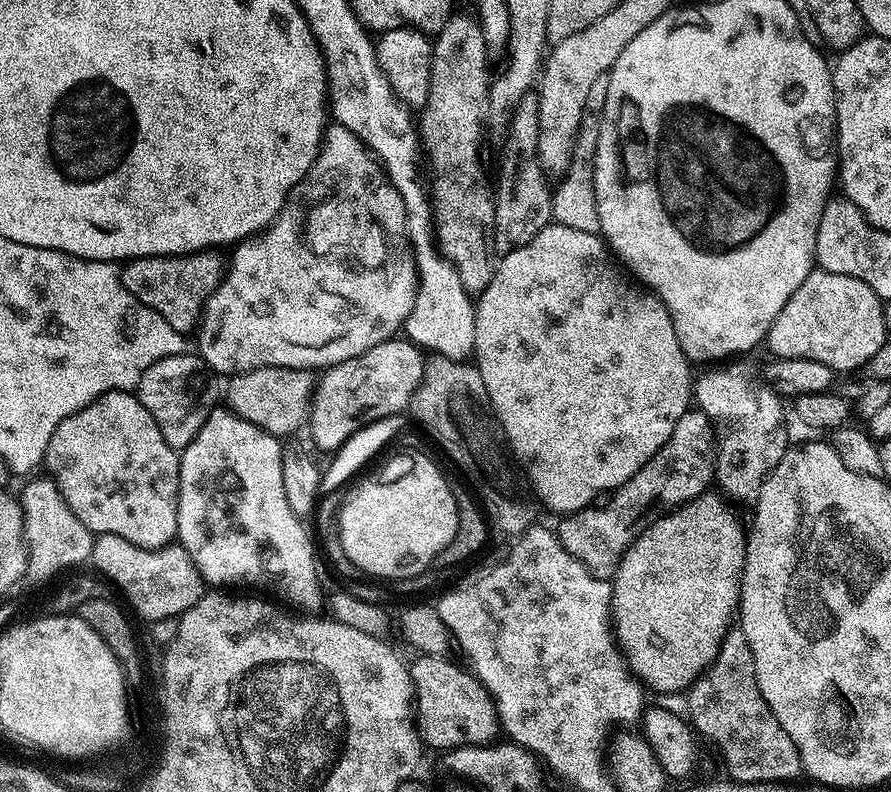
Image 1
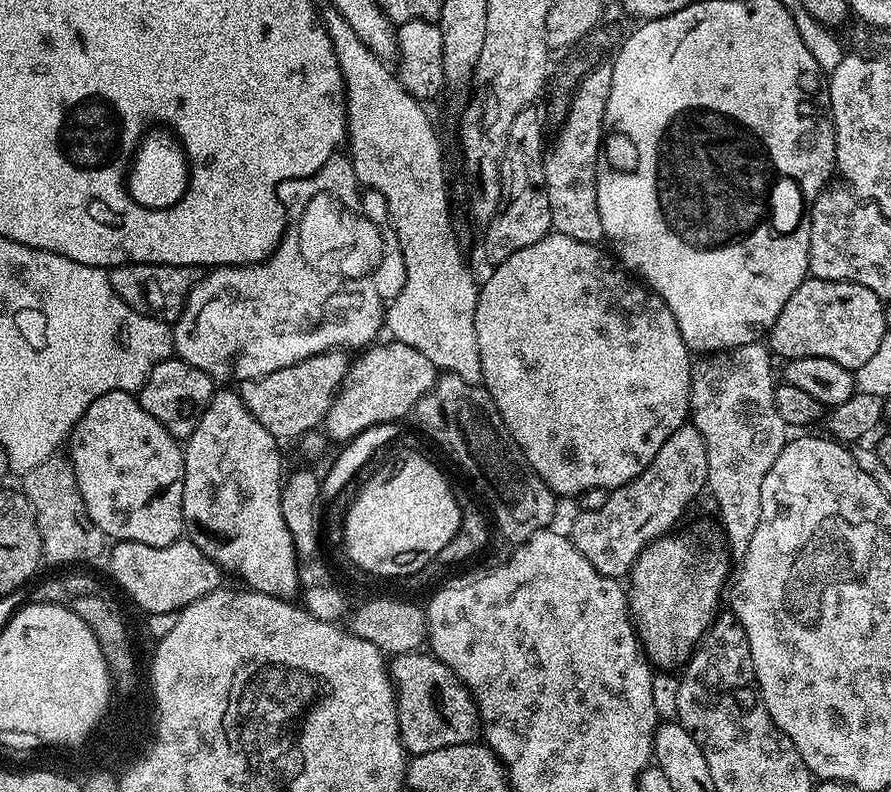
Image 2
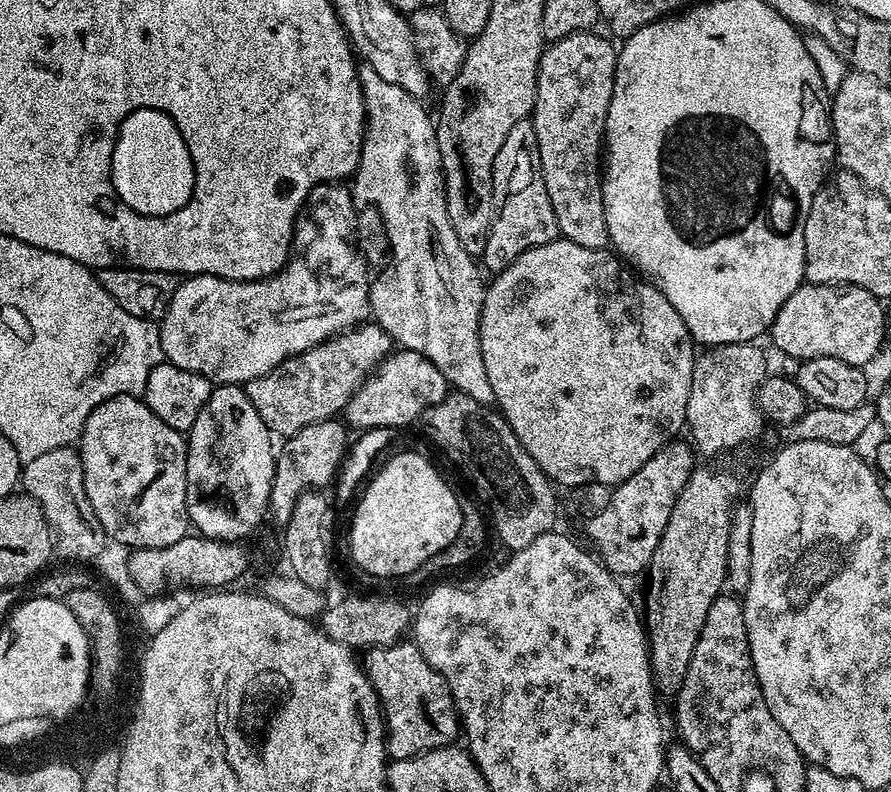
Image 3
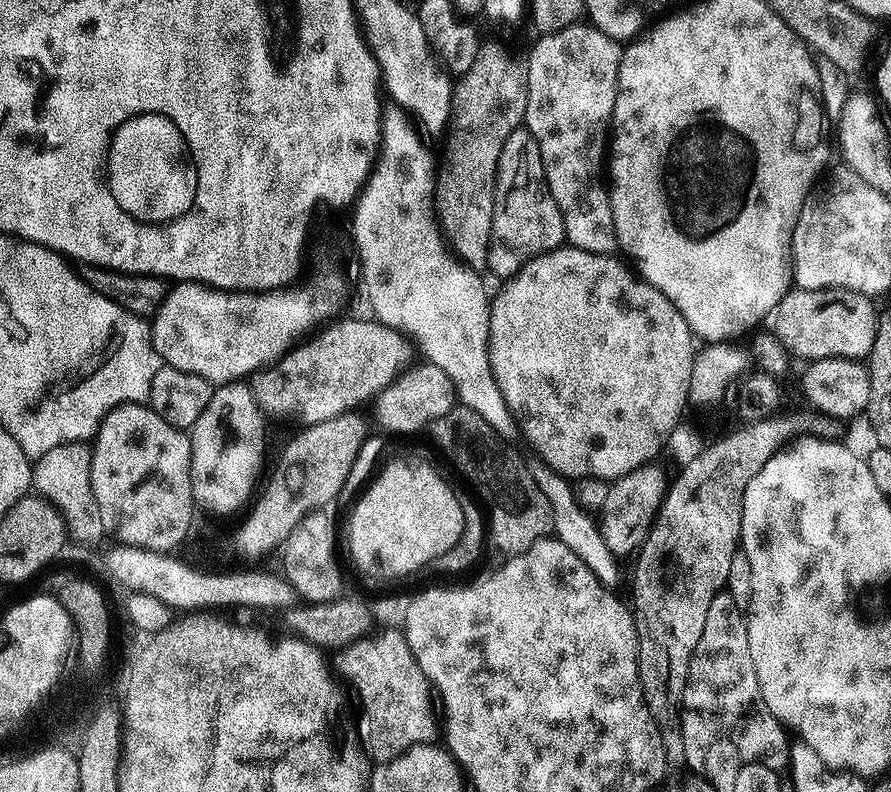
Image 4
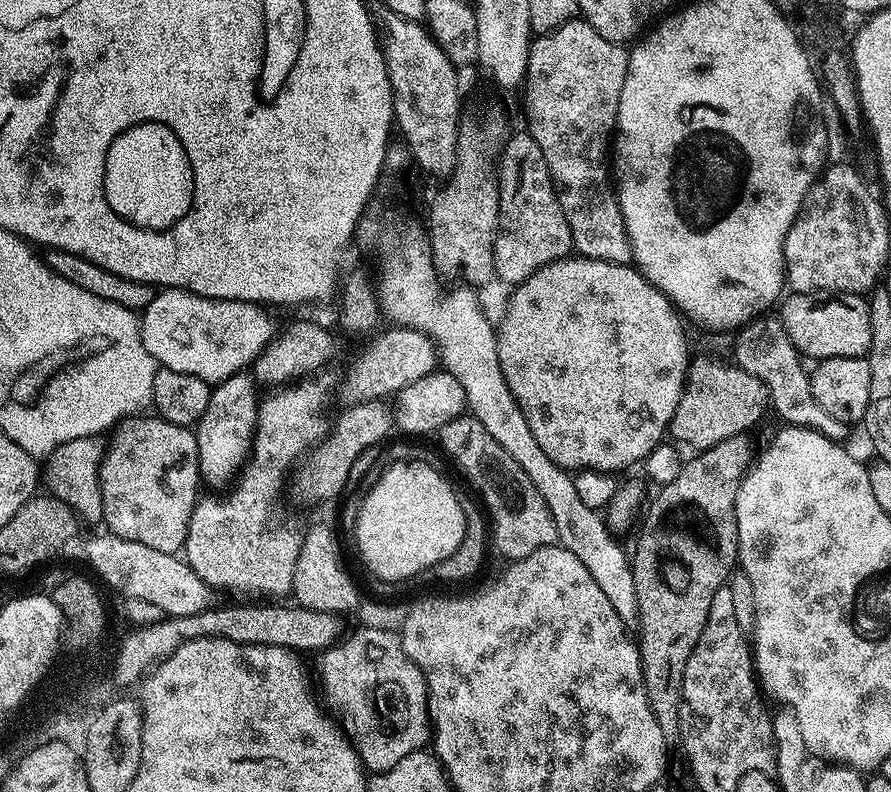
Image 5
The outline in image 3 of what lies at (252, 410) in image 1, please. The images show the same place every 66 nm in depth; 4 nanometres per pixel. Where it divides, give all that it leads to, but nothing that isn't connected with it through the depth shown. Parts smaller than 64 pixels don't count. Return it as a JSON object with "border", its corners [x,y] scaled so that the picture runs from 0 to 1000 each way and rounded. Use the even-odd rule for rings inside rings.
{"border":[[[409,407],[363,429],[348,442],[327,449],[308,467],[279,480],[273,491],[281,508],[285,508],[285,518],[290,518],[294,533],[299,533],[301,544],[322,553],[352,533],[380,527],[389,516],[396,497],[441,443],[440,424],[433,422],[425,409]]]}

